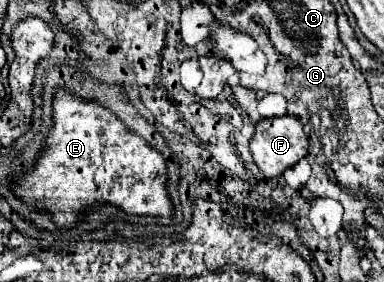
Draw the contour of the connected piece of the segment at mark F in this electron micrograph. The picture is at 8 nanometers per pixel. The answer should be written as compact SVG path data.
M292 115L262 119L256 125L256 133L250 141L250 151L252 151L254 163L260 167L260 171L266 177L278 177L288 167L294 167L294 163L298 163L300 159L304 159L308 155L308 137L304 133L302 123L298 123L298 119Z

